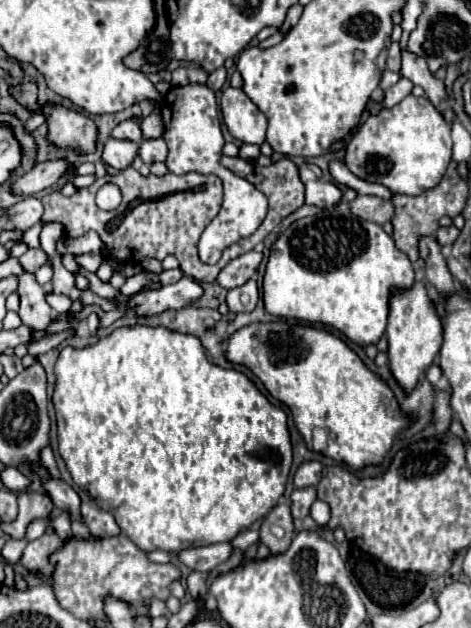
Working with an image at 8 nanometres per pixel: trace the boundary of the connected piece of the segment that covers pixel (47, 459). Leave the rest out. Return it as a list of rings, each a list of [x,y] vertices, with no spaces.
[[[49,444],[39,452],[39,456],[41,456],[41,464],[43,464],[45,468],[49,468],[49,470],[51,470],[51,476],[57,476],[57,478],[59,478],[59,470],[57,470],[57,466],[55,466],[53,450],[51,450],[51,446],[49,446]]]

